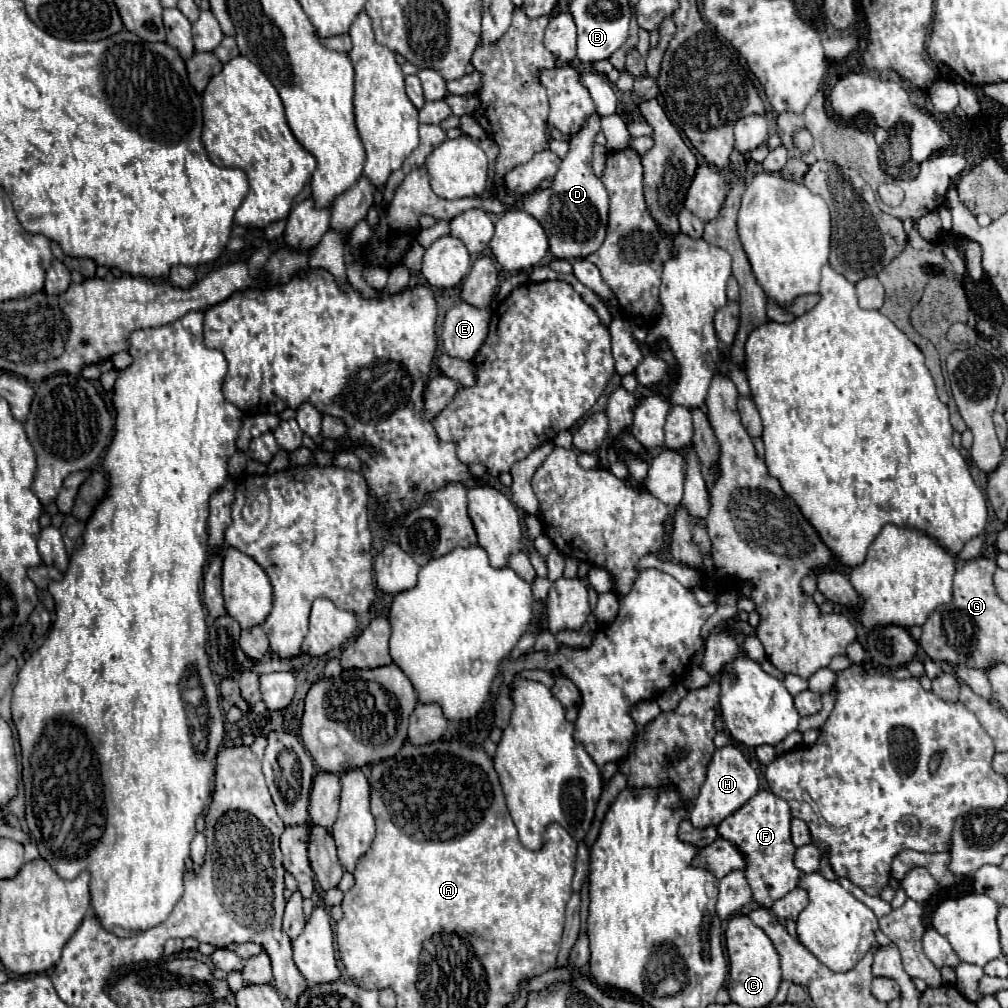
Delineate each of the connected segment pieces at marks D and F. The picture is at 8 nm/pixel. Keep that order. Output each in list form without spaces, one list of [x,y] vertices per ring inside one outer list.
[[[599,115],[585,119],[585,125],[571,137],[569,153],[561,161],[561,167],[553,179],[553,185],[545,191],[533,191],[523,197],[523,211],[533,215],[549,237],[549,251],[557,259],[579,259],[597,251],[605,239],[609,197],[605,185],[591,171],[591,151],[595,137],[601,133]]]
[[[759,791],[753,799],[749,799],[741,809],[731,813],[717,827],[719,835],[723,839],[733,841],[747,857],[749,863],[745,867],[745,875],[751,885],[753,899],[763,907],[771,907],[777,899],[781,899],[785,893],[795,889],[803,875],[793,865],[793,855],[797,847],[791,843],[789,823],[791,823],[789,805],[771,791]]]

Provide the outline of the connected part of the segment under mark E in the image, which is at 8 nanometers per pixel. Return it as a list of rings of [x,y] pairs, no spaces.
[[[465,301],[451,307],[441,325],[443,351],[455,359],[473,361],[487,337],[491,309],[473,307]]]

